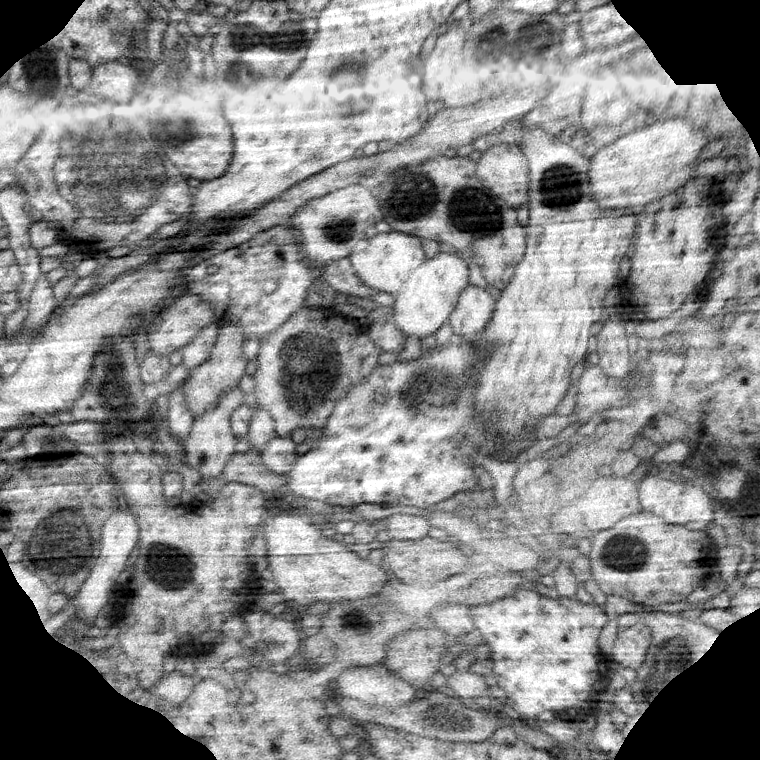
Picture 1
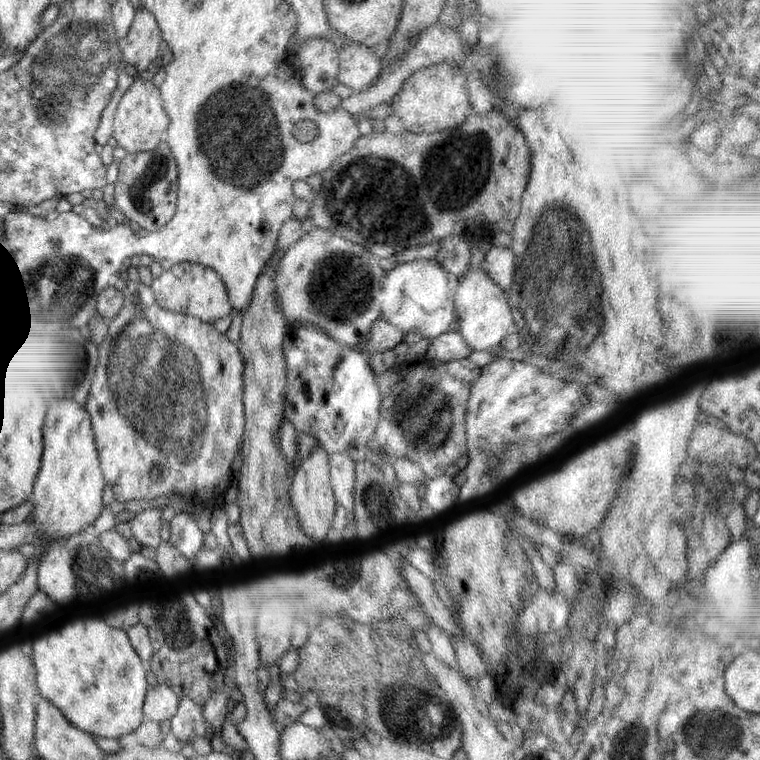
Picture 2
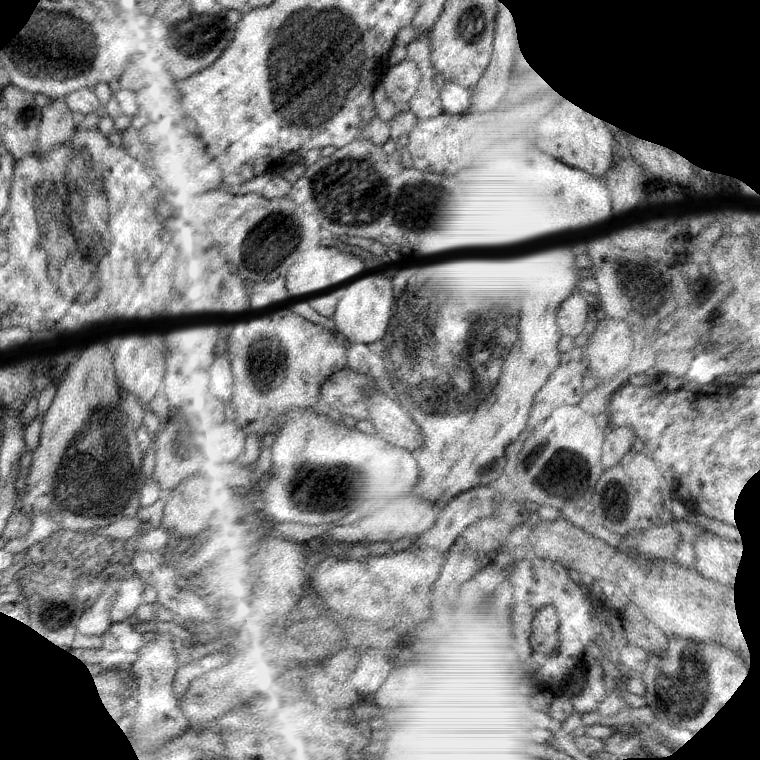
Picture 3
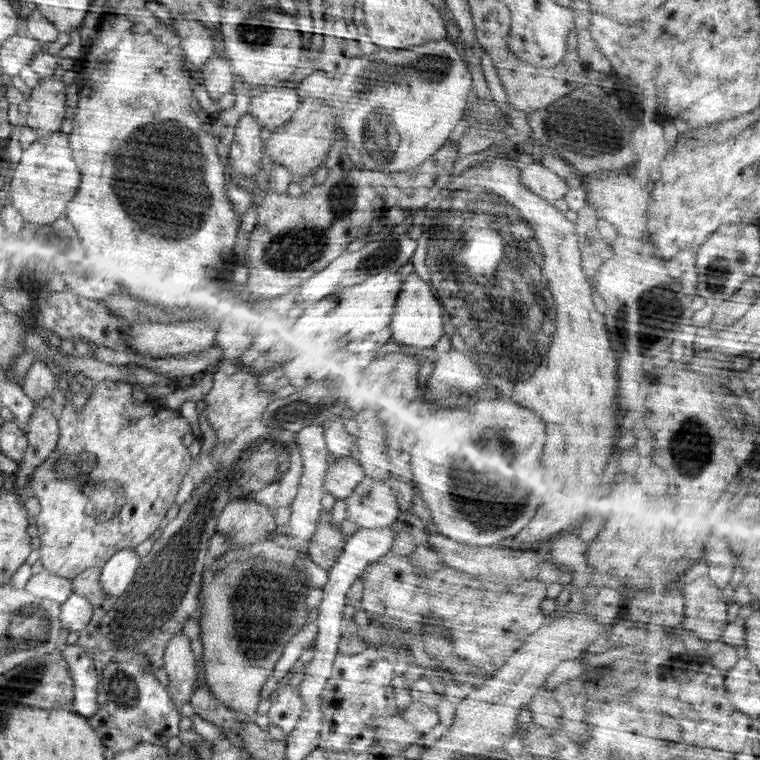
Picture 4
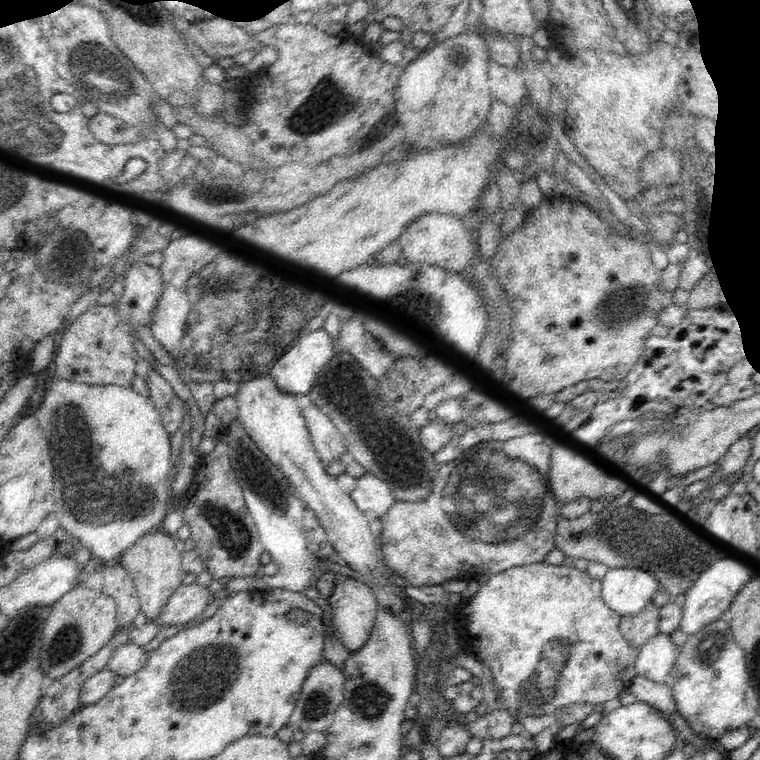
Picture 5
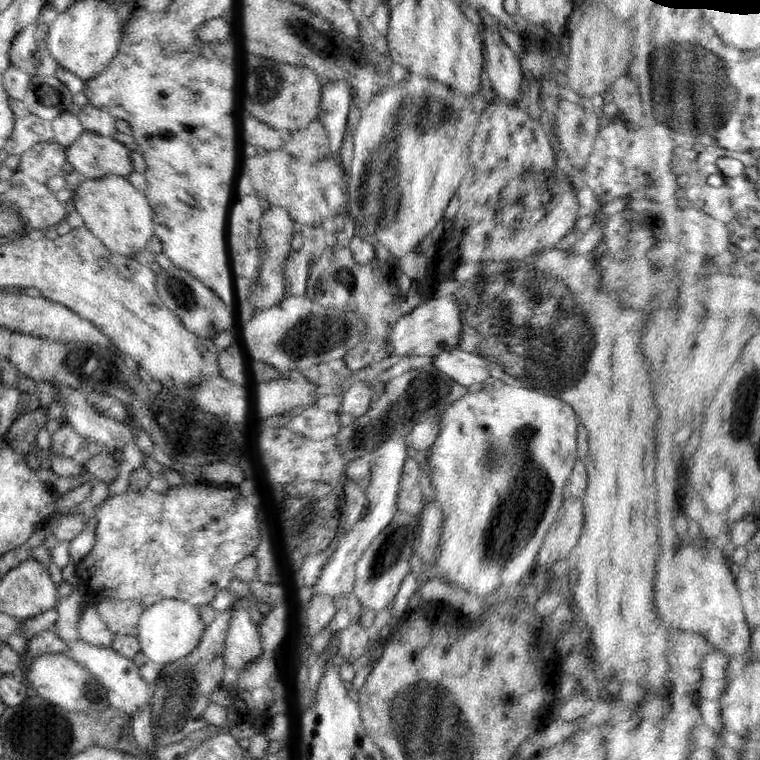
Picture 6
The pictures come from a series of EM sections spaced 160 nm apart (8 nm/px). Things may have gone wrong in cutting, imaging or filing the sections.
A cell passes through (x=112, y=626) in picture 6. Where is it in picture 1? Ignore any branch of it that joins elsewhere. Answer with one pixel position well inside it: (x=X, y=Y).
(x=6, y=277)

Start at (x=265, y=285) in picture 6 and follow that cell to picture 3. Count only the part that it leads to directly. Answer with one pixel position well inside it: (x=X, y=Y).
(x=400, y=81)

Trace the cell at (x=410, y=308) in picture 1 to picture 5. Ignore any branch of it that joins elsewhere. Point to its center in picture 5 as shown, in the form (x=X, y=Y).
(x=295, y=371)

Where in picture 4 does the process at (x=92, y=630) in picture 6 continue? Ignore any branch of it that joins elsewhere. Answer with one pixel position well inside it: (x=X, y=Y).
(x=47, y=586)

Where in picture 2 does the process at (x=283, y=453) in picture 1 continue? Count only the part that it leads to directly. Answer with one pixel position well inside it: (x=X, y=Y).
(x=440, y=496)

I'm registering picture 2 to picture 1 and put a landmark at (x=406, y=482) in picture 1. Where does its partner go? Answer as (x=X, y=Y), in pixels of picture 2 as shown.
(x=577, y=416)

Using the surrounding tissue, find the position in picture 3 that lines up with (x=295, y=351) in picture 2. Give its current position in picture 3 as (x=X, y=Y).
(x=210, y=270)

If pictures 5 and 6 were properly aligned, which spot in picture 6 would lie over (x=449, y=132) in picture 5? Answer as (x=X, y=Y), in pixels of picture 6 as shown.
(x=645, y=576)

